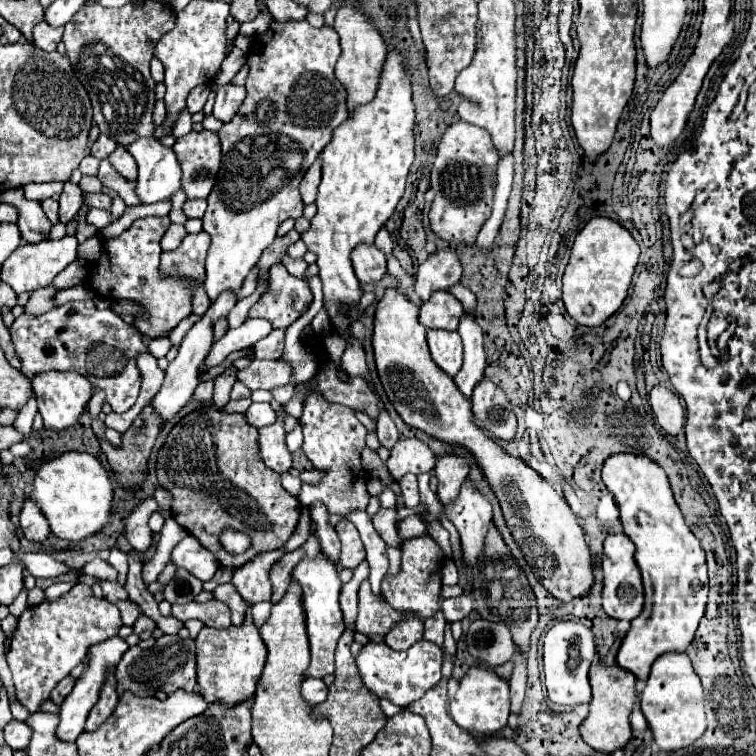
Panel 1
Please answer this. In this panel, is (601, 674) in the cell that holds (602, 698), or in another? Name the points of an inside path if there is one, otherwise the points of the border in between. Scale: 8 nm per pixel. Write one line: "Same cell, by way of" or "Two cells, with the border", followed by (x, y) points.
Same cell, by way of (604, 686)

